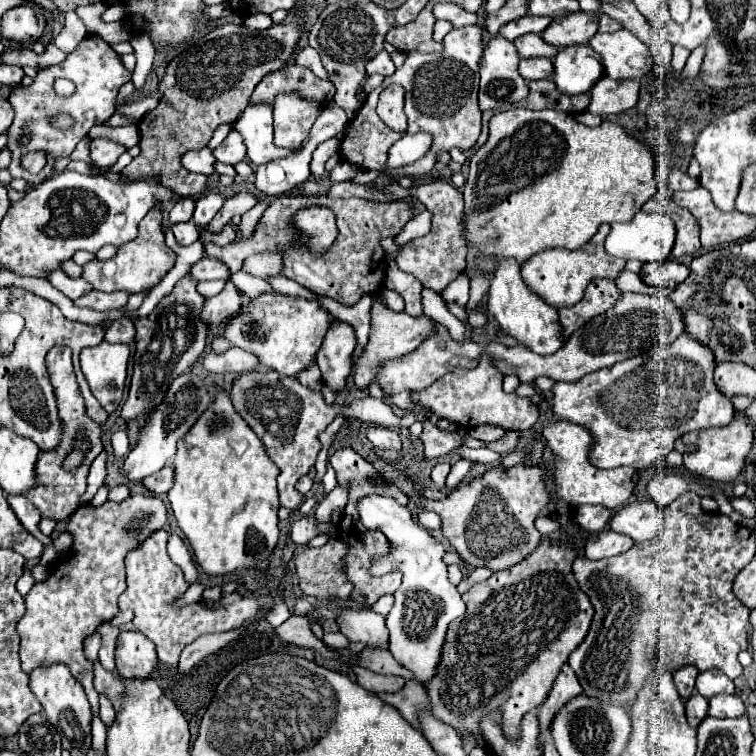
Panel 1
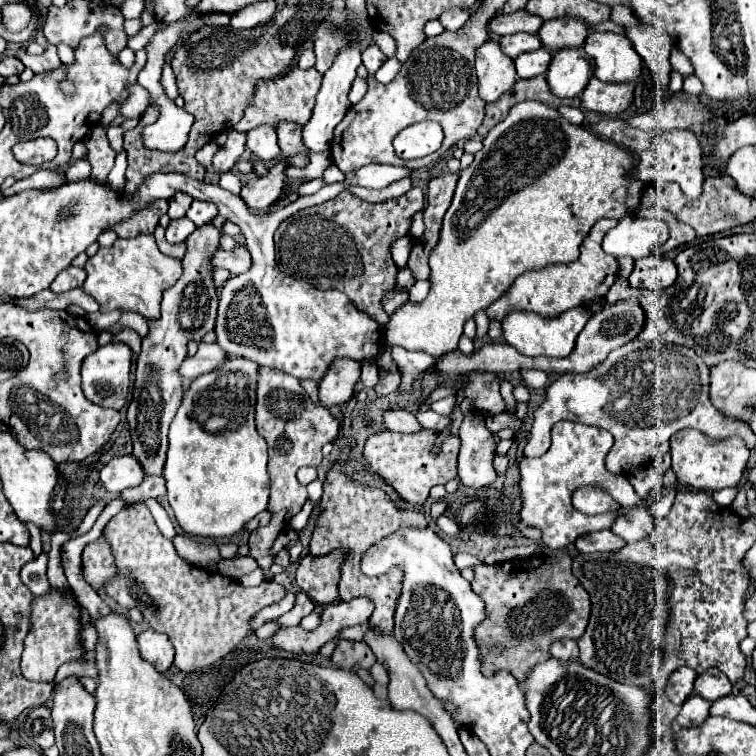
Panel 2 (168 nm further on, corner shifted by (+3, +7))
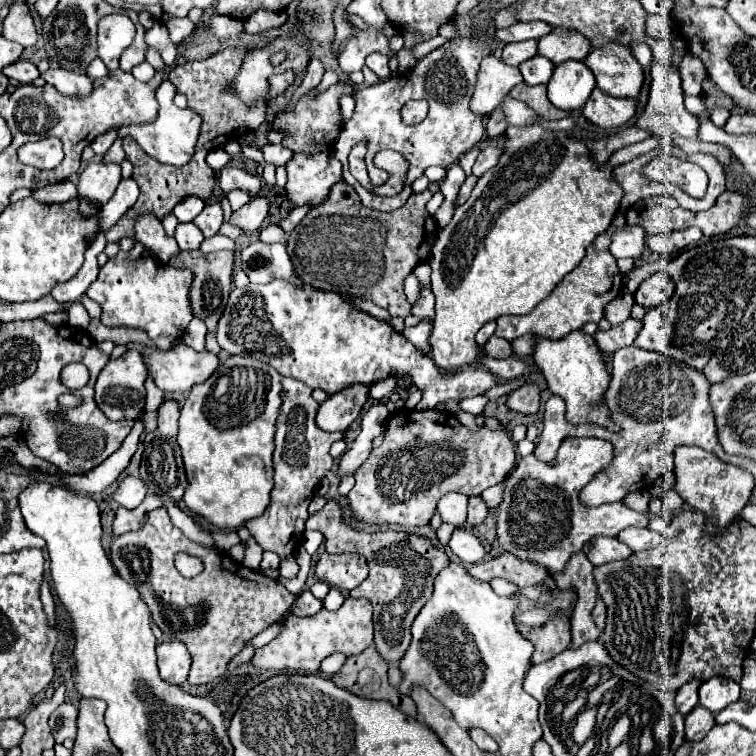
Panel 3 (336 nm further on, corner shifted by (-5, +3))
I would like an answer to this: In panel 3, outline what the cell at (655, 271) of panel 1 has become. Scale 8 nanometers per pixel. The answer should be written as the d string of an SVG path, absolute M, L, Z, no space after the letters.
M653 274L635 292L635 302L639 306L643 306L643 308L655 308L661 302L671 298L673 290L675 290L675 286L673 286L669 276L665 276L665 274Z

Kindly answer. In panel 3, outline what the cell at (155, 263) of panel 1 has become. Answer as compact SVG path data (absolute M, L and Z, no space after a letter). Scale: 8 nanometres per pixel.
M137 242L131 252L119 252L101 266L97 280L87 290L87 296L101 304L101 322L107 328L139 328L147 332L159 350L169 350L171 344L185 334L193 318L189 300L191 280L193 274L189 270L177 270L169 264L161 264L145 250L143 244Z

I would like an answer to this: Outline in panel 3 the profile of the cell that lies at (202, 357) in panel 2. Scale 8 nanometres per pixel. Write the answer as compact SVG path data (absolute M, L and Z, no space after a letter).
M129 342L125 346L127 350L137 350L143 360L145 360L145 366L149 368L149 374L155 382L155 386L163 392L189 392L195 384L201 384L205 382L213 372L215 368L219 366L219 358L207 350L193 350L189 348L187 344L177 344L175 348L163 352L163 350L157 350L157 348L149 348L145 344L139 344L139 342Z

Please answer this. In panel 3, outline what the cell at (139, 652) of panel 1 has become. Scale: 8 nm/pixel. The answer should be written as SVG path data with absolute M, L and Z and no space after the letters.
M177 640L161 642L157 646L157 664L163 680L169 680L171 684L181 686L187 680L187 674L191 668L191 656L187 646Z

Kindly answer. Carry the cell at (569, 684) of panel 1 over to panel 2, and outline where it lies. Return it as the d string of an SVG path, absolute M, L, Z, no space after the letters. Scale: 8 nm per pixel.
M559 640L559 642L551 644L551 656L555 660L559 660L561 664L569 664L571 660L575 660L579 656L577 642L575 640Z

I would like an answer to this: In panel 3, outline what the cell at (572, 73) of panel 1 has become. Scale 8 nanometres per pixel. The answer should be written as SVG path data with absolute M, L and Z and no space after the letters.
M567 60L555 66L553 76L547 82L547 98L555 108L573 112L585 106L593 88L595 76L585 62Z

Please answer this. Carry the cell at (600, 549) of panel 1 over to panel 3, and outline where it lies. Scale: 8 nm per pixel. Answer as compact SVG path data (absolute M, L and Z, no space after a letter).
M605 536L591 540L589 546L583 548L583 552L595 566L603 566L613 560L625 560L631 556L629 546L621 544L617 538L605 538Z

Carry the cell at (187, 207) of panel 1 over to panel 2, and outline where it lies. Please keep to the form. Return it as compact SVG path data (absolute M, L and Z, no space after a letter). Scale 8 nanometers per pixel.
M177 192L171 200L169 200L169 218L183 218L191 206L193 198L189 194L183 194L183 192Z

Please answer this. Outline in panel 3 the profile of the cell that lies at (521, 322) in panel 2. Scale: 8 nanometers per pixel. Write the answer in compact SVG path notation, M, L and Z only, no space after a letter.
M577 330L565 336L563 340L545 340L535 336L535 342L537 346L533 360L539 366L539 370L545 374L549 390L565 400L567 420L573 426L597 424L611 432L619 432L619 426L613 424L609 416L609 408L605 404L605 390L609 388L611 374L607 372L607 366L603 362L603 352L599 350L595 338L585 334L583 330Z

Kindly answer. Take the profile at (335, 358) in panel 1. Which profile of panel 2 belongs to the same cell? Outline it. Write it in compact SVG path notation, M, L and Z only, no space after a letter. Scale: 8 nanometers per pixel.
M335 360L331 362L331 368L327 370L327 376L319 382L319 400L325 406L343 404L351 400L353 386L359 380L359 362L355 360Z

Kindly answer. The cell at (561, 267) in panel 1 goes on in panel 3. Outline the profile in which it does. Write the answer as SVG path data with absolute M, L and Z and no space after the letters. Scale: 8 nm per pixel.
M617 214L611 228L605 234L595 238L595 242L589 246L585 258L581 260L581 264L559 282L559 286L549 294L549 298L539 302L525 316L497 318L497 332L495 334L499 338L505 338L507 342L511 342L519 336L525 336L525 334L561 340L563 336L567 336L573 330L579 330L587 322L599 322L603 318L605 306L621 292L621 274L615 264L615 258L609 252L609 236L621 226L625 226L625 216Z

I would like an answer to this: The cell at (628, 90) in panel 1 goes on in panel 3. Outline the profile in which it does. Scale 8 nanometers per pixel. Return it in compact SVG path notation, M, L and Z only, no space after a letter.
M595 88L583 106L583 116L601 128L619 128L635 116L637 102L631 98L611 98Z

